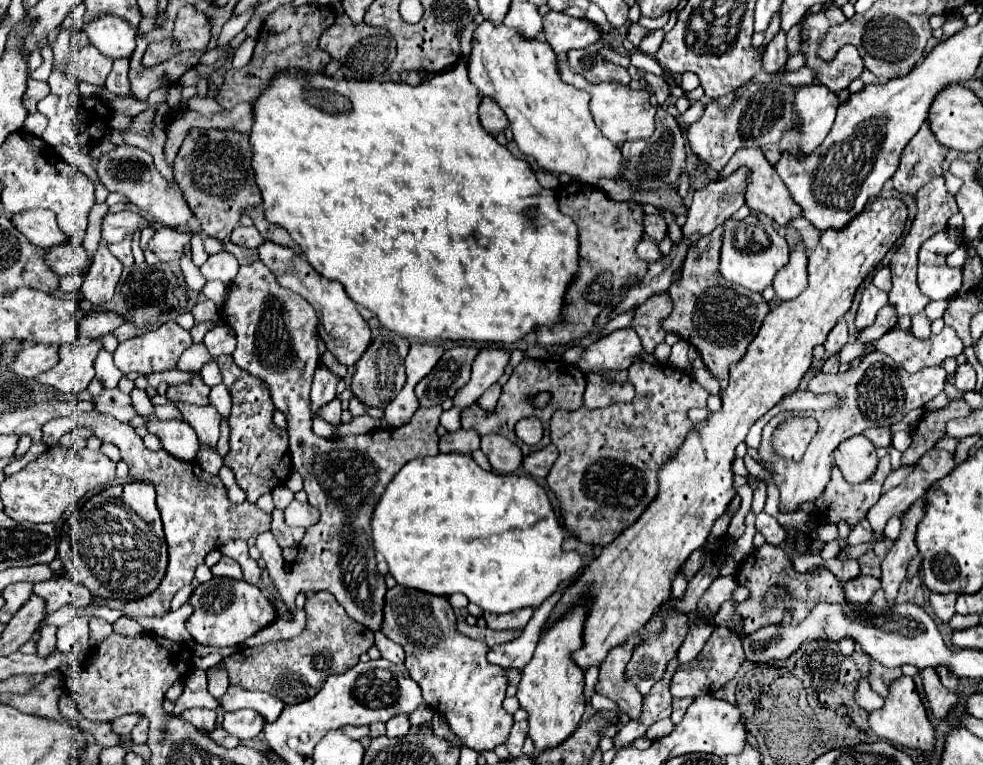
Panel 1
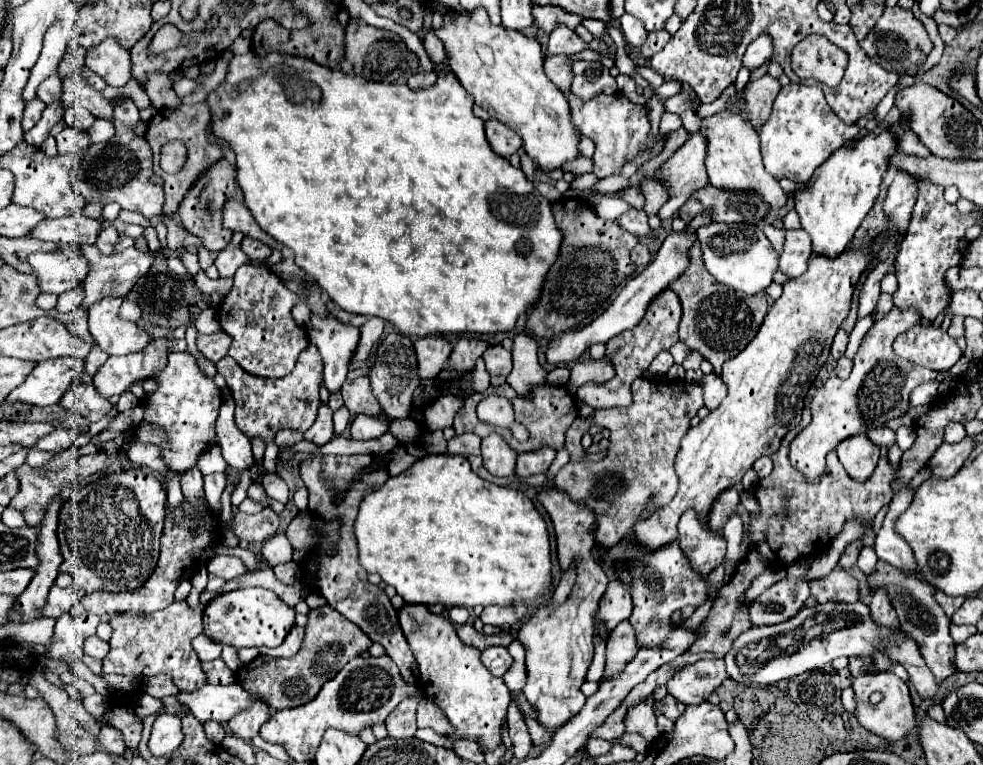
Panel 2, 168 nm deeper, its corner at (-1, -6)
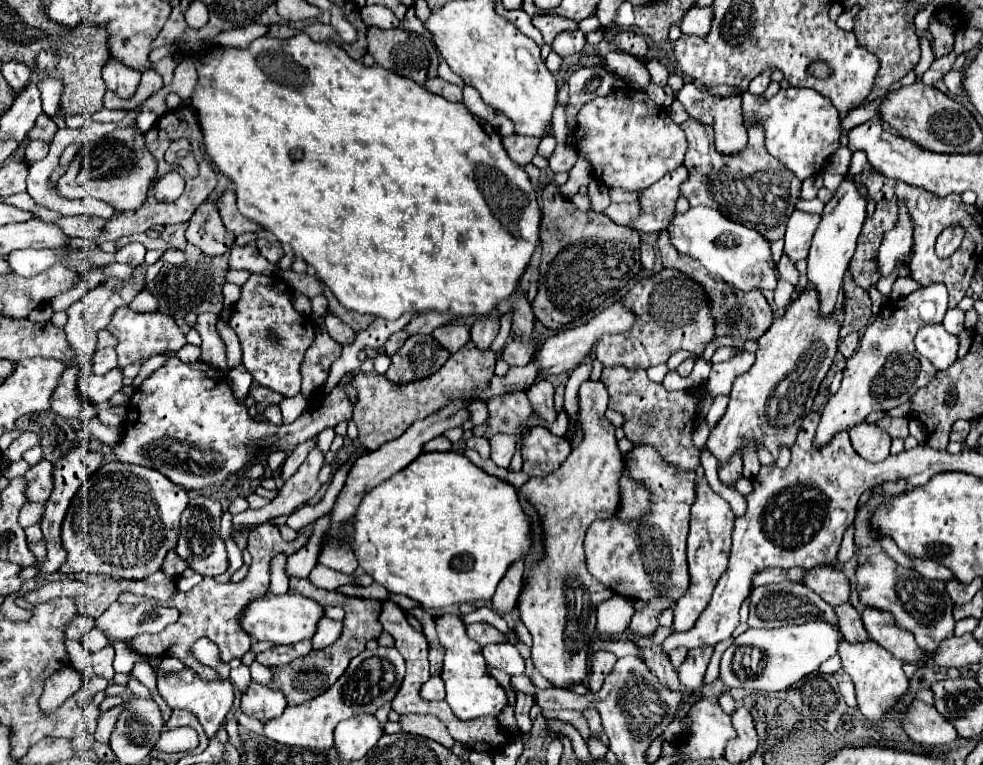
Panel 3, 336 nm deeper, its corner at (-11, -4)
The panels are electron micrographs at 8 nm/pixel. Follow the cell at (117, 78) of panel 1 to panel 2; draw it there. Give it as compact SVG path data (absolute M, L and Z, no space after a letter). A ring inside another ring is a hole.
M121 95L115 103L115 137L109 141L109 147L89 147L89 153L83 157L83 161L71 171L71 183L73 191L83 195L89 203L119 203L121 209L137 211L143 217L147 217L151 223L159 223L161 207L165 203L163 187L153 183L153 157L149 143L143 137L137 137L131 127L139 121L139 107L133 103L131 97Z

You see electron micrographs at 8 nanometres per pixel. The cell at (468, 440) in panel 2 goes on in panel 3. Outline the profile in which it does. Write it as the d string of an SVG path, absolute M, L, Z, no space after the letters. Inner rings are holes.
M477 435L471 437L467 441L467 447L469 449L475 449L481 455L481 459L489 459L489 441L485 437L477 437Z

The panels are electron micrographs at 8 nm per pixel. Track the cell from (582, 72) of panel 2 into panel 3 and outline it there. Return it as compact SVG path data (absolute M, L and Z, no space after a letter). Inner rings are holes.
M585 67L573 71L569 77L569 101L565 105L567 121L579 113L583 103L601 95L609 95L617 87L623 87L623 83L603 67Z

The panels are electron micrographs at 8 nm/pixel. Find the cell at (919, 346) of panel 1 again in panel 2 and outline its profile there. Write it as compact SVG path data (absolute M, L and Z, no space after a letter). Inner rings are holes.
M919 325L899 335L893 343L893 351L903 359L913 361L913 365L933 371L949 371L963 355L955 339L945 331Z

